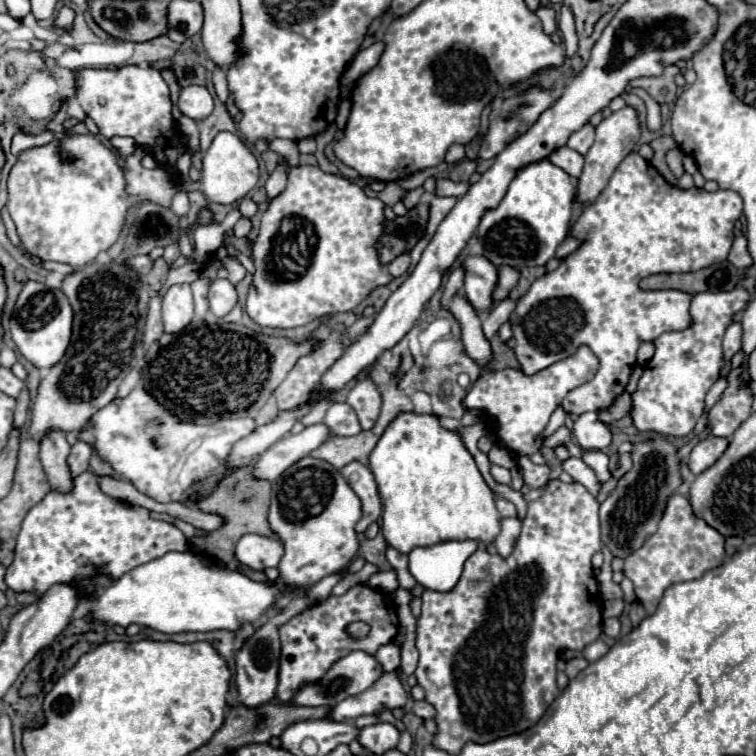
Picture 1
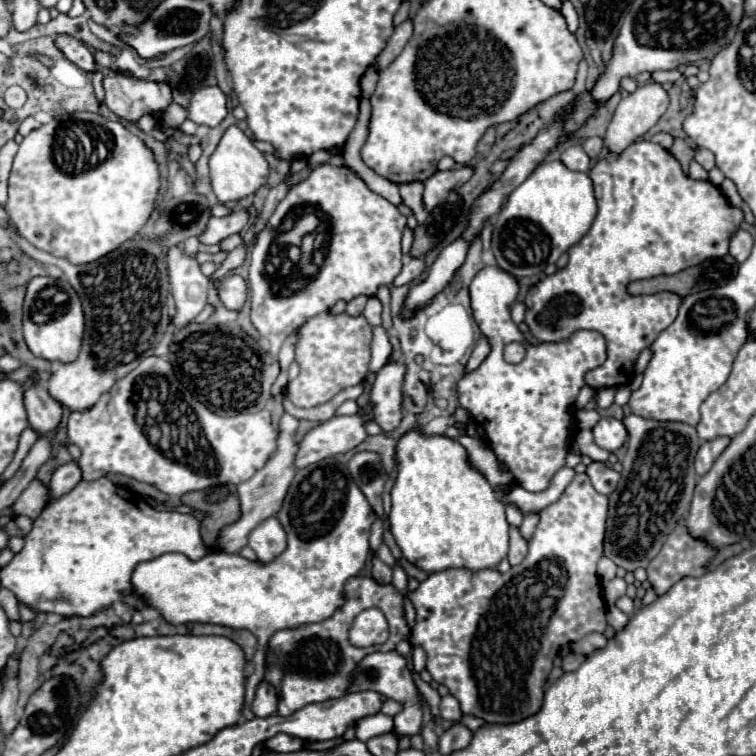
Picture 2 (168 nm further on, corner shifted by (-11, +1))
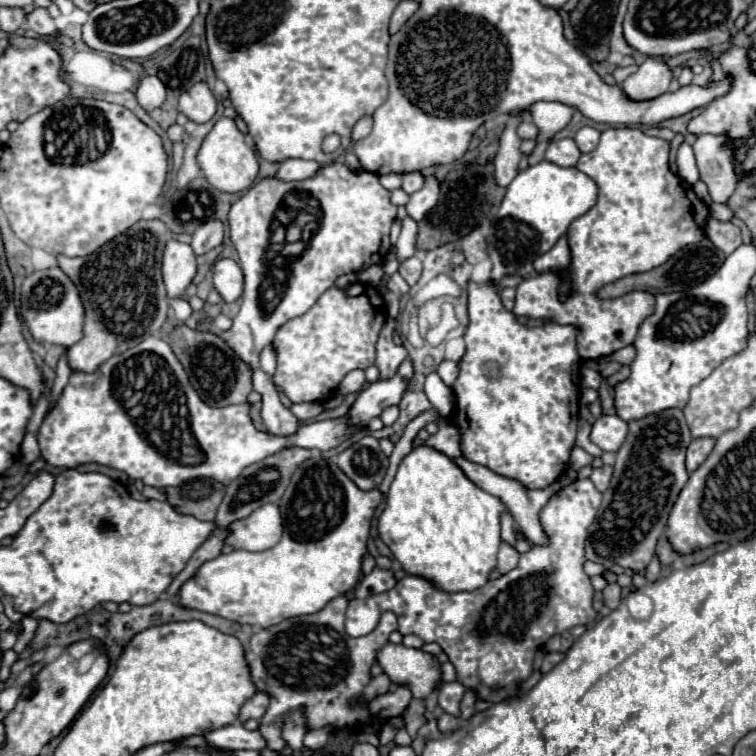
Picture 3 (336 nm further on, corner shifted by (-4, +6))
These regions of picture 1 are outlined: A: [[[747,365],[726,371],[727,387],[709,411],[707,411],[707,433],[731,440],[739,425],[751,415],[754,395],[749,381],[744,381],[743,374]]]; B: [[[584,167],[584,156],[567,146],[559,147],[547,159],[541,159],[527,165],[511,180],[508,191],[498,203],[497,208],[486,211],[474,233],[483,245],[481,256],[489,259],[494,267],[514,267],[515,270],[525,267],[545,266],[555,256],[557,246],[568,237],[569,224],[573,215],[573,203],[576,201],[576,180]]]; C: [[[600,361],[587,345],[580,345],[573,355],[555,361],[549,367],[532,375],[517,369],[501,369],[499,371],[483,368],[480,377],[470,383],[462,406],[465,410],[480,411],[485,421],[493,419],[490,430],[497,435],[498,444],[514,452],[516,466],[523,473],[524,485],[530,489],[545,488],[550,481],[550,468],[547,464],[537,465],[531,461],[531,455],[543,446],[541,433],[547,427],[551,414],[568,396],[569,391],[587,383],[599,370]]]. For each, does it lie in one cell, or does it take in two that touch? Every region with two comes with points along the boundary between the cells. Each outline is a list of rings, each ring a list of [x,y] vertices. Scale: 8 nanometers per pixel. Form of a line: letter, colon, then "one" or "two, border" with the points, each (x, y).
A: one
B: two, border (547, 159), (561, 168), (575, 180)
C: one

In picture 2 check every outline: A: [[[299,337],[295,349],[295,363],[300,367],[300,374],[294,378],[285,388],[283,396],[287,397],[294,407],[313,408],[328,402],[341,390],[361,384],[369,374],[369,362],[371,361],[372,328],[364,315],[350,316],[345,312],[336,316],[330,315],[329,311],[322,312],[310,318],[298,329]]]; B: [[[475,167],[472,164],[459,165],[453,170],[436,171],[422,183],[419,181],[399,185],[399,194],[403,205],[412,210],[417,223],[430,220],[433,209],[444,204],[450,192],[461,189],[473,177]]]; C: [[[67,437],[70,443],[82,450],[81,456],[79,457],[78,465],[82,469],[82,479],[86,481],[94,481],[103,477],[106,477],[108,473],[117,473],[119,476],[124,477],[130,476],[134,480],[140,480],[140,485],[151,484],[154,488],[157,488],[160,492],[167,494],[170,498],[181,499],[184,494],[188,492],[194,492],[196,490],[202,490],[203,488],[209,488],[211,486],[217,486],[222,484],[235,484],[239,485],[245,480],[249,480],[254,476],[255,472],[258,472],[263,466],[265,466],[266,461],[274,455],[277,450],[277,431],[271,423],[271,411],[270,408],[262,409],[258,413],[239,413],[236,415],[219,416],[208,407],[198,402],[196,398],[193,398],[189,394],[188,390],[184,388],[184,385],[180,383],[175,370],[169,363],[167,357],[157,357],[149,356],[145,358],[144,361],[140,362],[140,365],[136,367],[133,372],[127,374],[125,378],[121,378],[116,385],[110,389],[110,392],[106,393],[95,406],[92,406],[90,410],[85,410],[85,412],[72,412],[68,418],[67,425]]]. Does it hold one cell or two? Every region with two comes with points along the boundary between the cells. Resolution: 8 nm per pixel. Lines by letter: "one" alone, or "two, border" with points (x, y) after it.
A: one
B: two, border (423, 183), (422, 203), (429, 213)
C: one

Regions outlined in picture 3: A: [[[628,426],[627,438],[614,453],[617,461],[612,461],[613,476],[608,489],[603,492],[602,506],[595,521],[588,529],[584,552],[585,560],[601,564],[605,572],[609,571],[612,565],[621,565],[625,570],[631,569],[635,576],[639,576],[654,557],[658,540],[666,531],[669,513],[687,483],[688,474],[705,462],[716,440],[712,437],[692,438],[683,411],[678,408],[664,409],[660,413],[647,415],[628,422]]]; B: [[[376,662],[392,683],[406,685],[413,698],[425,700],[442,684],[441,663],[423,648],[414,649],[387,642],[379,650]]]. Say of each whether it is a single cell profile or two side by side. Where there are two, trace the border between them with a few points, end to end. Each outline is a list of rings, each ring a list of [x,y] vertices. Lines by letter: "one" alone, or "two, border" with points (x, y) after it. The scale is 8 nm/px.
A: two, border (692, 438), (685, 452), (685, 468), (688, 473)
B: one

